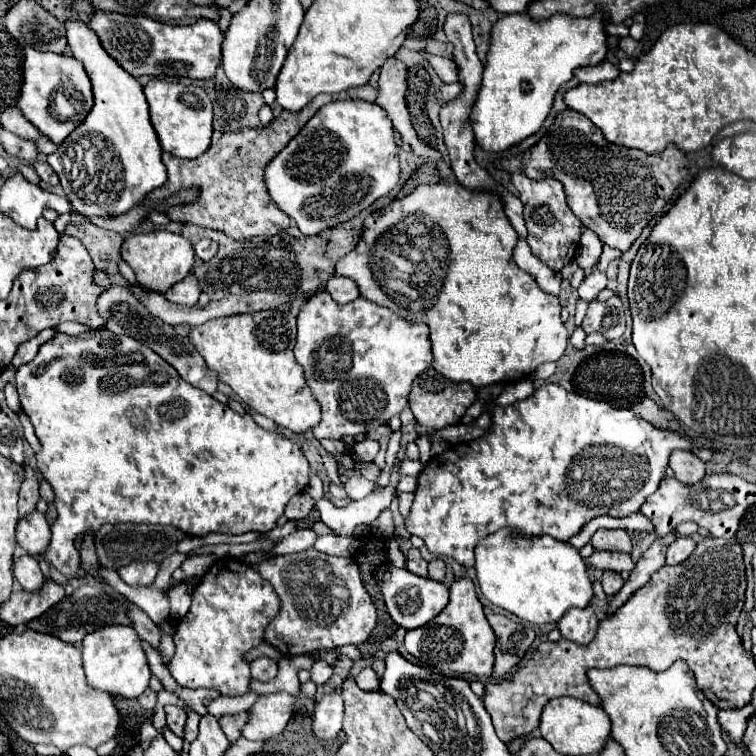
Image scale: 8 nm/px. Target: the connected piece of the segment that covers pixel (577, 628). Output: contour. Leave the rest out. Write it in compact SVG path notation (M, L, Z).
M592 606L570 608L570 612L566 612L566 616L562 616L558 622L558 630L566 640L572 640L576 644L590 644L598 630L598 618Z

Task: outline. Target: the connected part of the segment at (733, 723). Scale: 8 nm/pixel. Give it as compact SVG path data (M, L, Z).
M748 704L744 708L734 708L734 710L720 710L718 712L718 724L722 726L722 730L728 732L730 740L736 744L736 748L744 750L742 744L742 736L746 730L746 722L748 718L754 714L754 706Z

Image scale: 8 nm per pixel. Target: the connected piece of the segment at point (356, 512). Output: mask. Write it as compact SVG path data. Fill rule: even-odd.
M382 488L380 492L374 492L358 502L350 502L344 508L334 506L330 500L322 498L316 502L316 508L320 510L322 522L330 526L340 536L350 536L352 530L360 524L372 524L374 518L390 506L392 498L396 496L396 488Z

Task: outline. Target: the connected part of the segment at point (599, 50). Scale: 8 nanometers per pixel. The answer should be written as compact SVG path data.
M526 14L502 16L492 26L484 80L470 114L476 144L486 152L504 152L536 134L550 114L558 88L578 66L594 66L604 56L606 34L600 14L594 18L556 14L544 22L532 22Z

